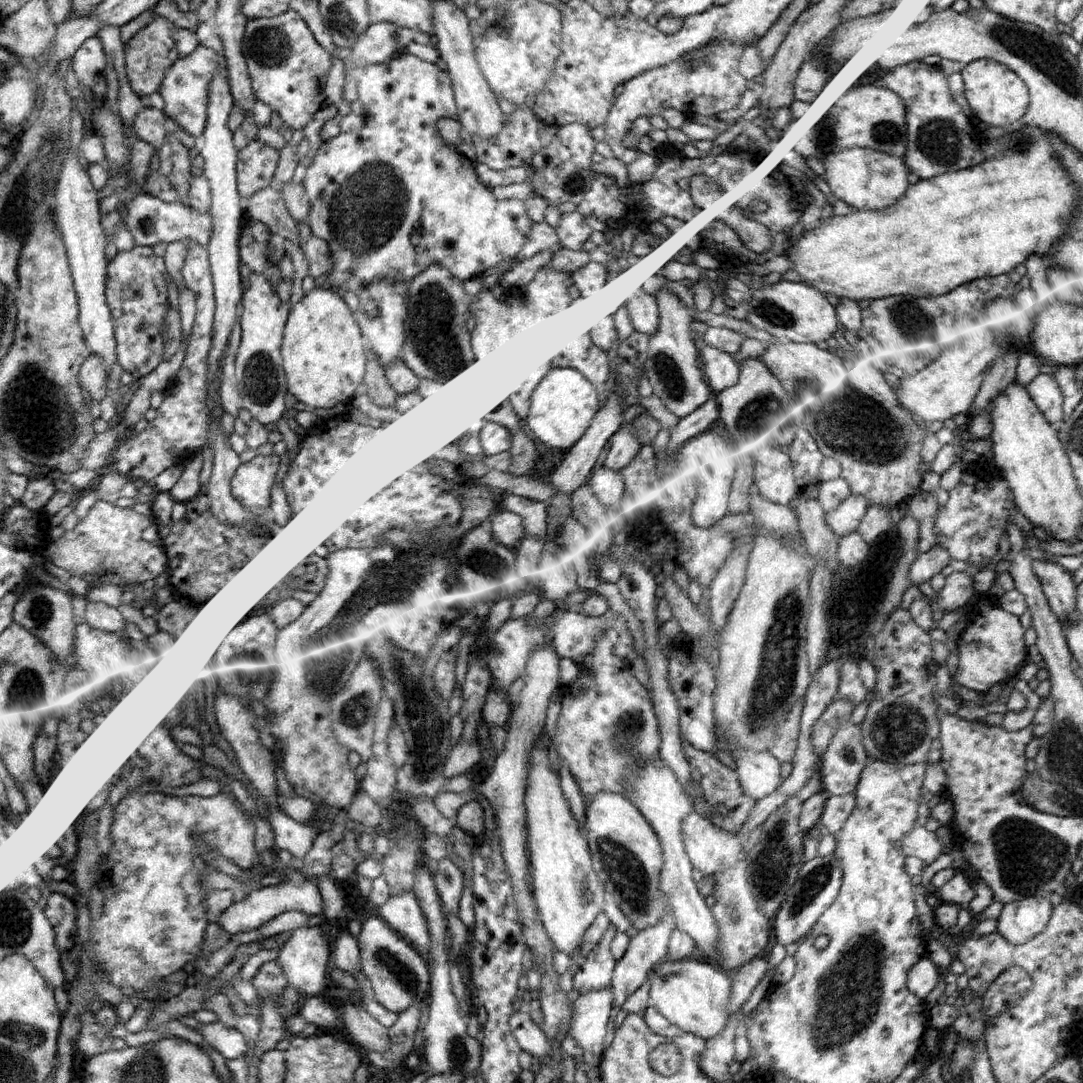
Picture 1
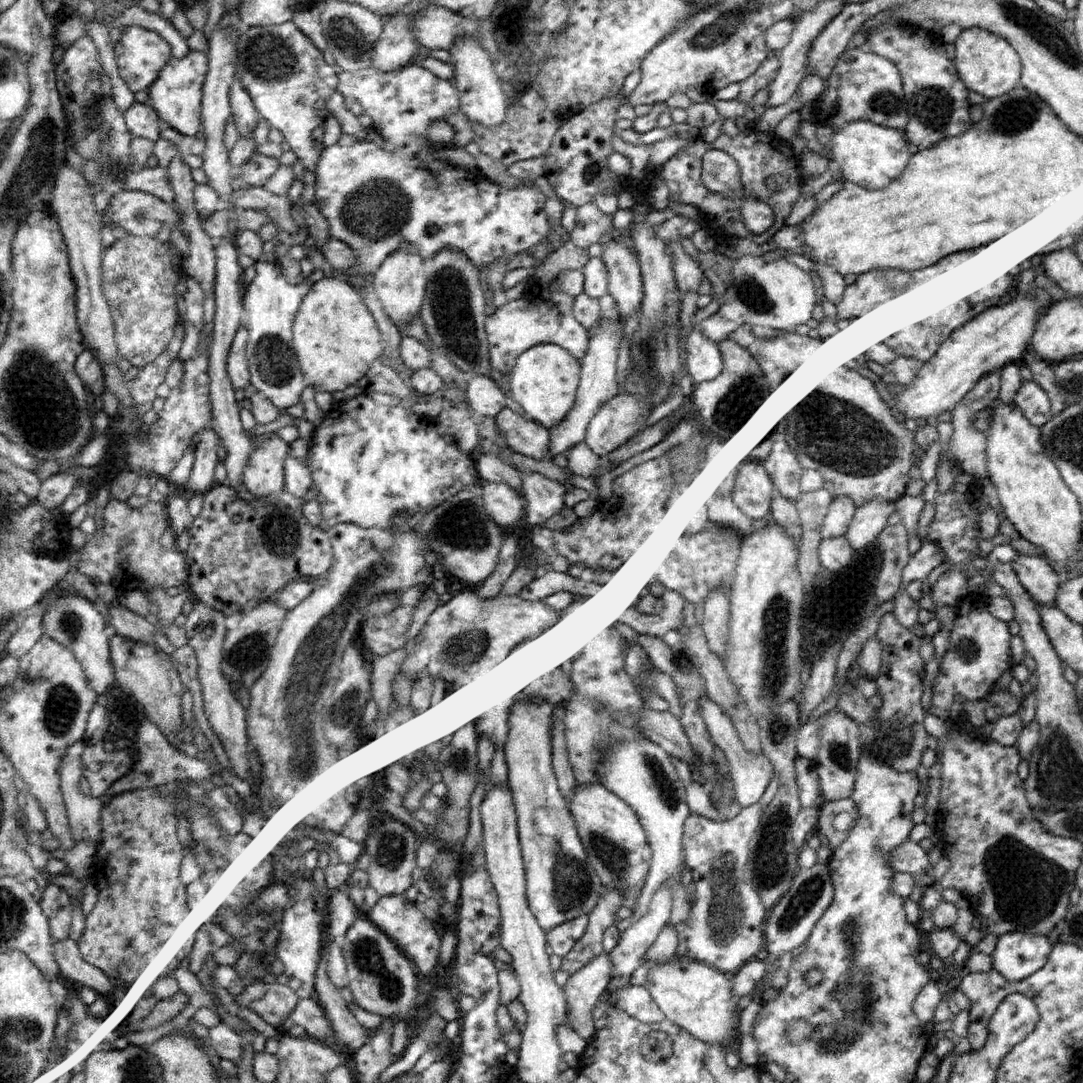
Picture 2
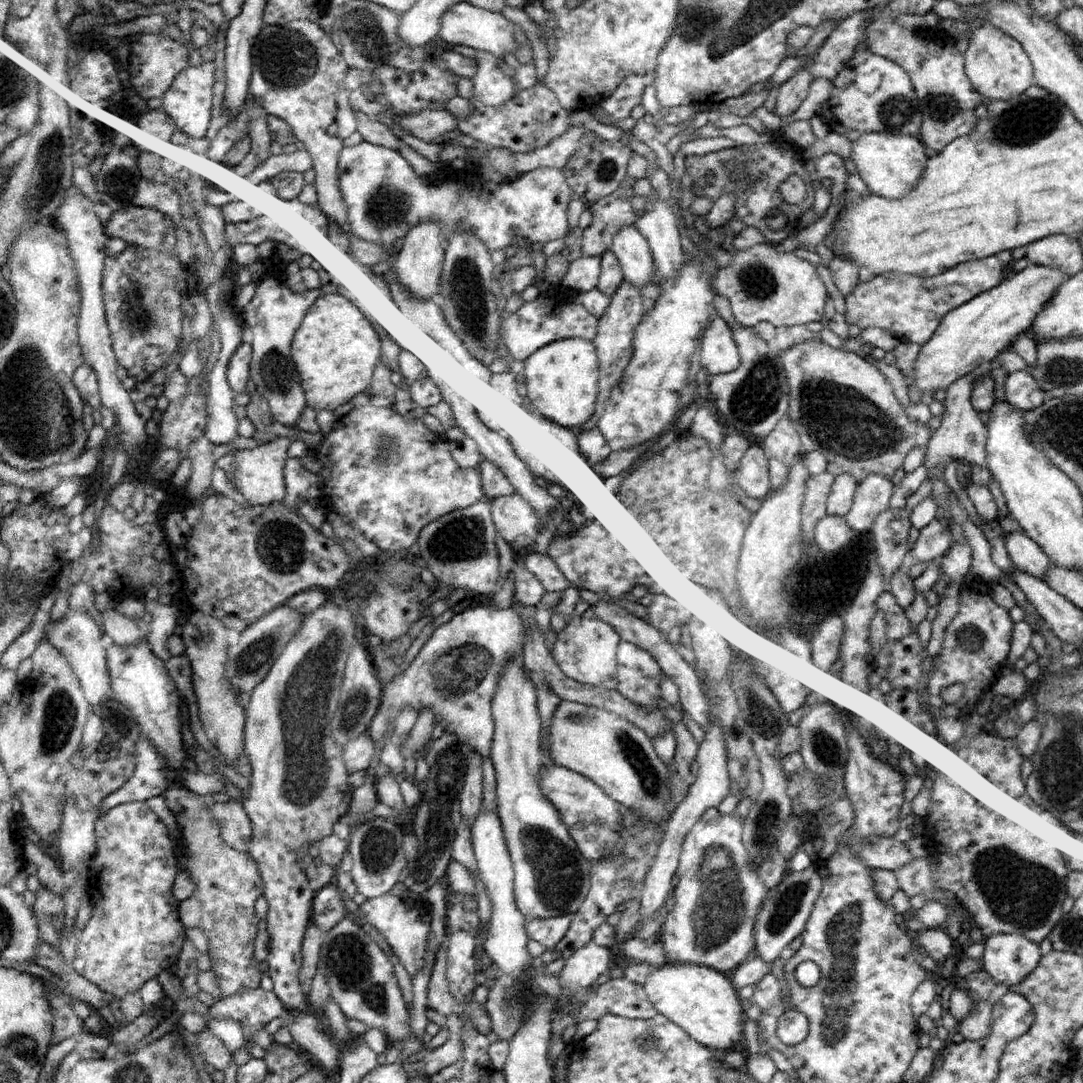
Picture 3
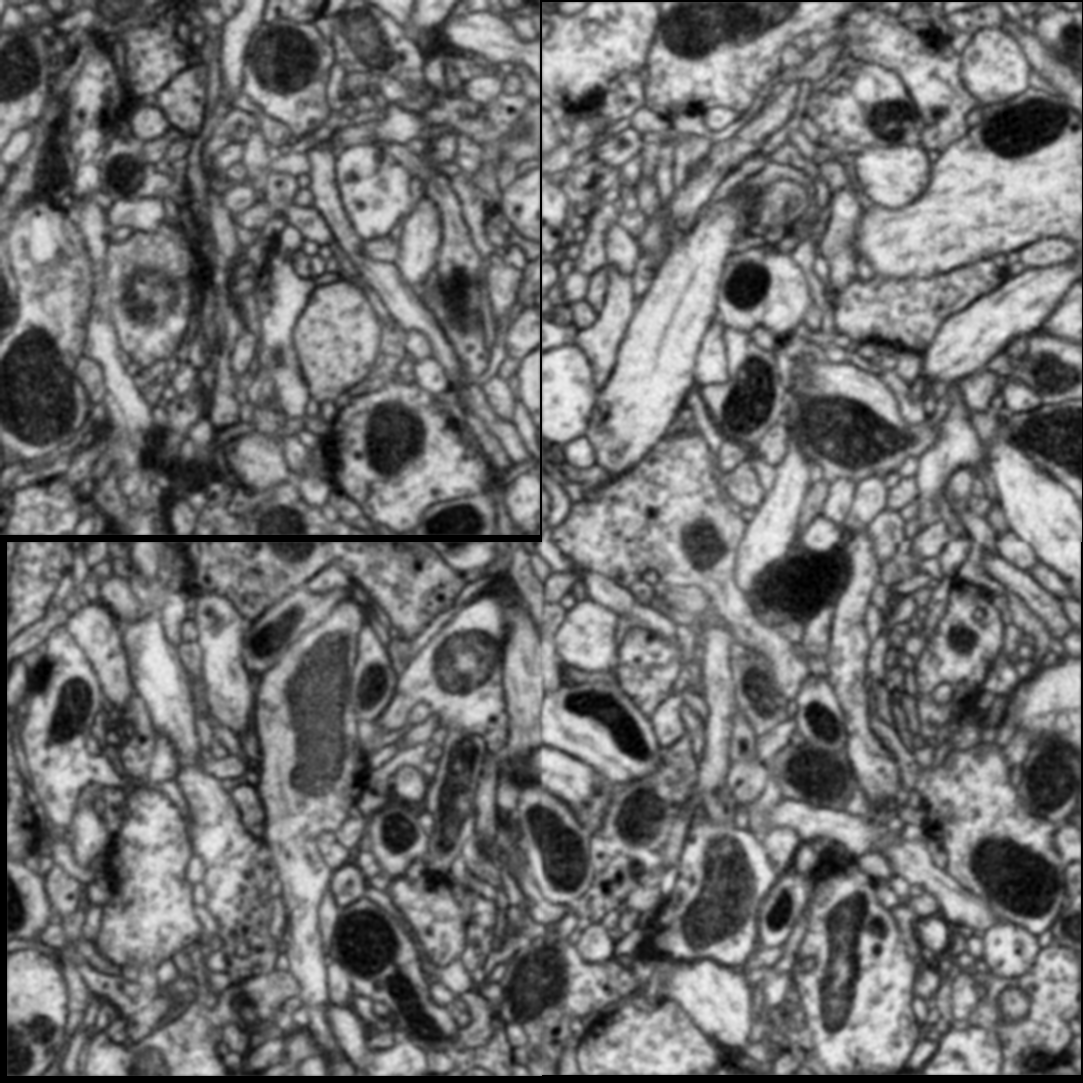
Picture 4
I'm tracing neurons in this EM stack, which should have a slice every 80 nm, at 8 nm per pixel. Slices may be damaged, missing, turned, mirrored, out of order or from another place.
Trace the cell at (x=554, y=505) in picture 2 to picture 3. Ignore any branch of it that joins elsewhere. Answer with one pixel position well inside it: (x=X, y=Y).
(x=422, y=317)

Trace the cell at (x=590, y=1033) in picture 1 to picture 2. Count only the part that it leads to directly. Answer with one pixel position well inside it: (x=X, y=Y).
(x=582, y=989)

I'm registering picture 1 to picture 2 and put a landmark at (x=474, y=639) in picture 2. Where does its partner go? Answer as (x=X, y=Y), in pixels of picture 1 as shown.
(x=498, y=645)

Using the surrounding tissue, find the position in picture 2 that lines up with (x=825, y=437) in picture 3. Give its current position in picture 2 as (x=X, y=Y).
(x=827, y=454)

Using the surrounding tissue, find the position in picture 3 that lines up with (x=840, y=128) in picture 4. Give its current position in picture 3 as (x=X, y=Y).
(x=845, y=122)

